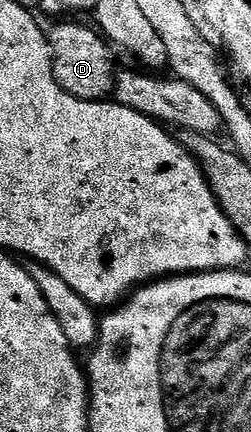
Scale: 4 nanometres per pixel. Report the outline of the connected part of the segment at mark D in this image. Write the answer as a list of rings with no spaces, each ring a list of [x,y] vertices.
[[[61,20],[57,27],[48,31],[49,47],[53,53],[55,80],[71,96],[84,102],[95,102],[106,97],[114,89],[115,69],[110,43],[92,25],[80,26],[77,20]]]

